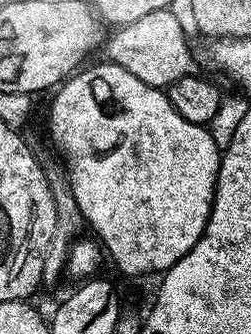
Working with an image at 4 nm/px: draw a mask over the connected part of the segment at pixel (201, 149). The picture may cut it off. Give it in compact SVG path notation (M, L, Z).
M111 63L101 64L94 66L91 64L67 77L61 85L57 86L53 94L55 95L54 102L50 105L50 137L54 140L55 147L53 148L60 154L66 171L70 175L72 195L76 199L79 211L82 212L82 221L90 224L91 231L95 233L91 234L100 242L105 256L109 260L111 257L115 267L130 277L142 277L145 273L161 275L177 261L184 259L184 255L188 255L188 251L192 251L192 247L196 247L196 243L204 235L204 227L210 218L210 208L214 206L214 188L218 182L220 150L218 144L212 139L209 128L196 123L188 123L188 119L184 119L184 115L180 115L180 111L172 107L172 103L163 90L142 83L124 67Z

